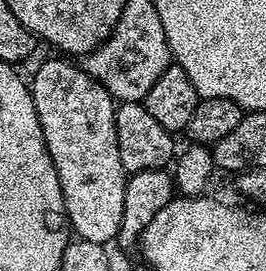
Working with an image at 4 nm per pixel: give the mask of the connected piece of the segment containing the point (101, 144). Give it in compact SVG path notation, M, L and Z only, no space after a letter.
M57 57L61 59L49 59L31 78L31 90L33 100L35 101L35 113L39 117L39 125L43 129L43 137L47 149L51 153L51 161L55 165L55 173L59 177L59 185L63 193L63 205L65 206L65 216L69 218L69 226L72 234L79 239L87 241L95 241L106 245L112 244L112 239L116 240L121 233L121 222L123 221L123 193L125 192L125 180L127 172L123 169L123 161L119 161L119 141L115 137L115 117L117 116L117 107L113 94L109 92L98 79L93 79L85 72L84 66L75 64L65 57Z

